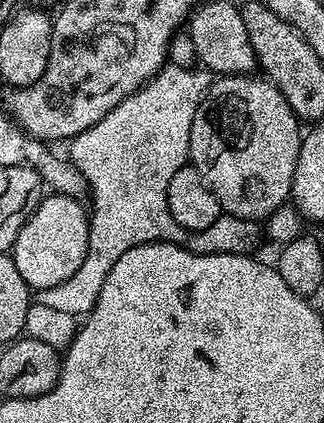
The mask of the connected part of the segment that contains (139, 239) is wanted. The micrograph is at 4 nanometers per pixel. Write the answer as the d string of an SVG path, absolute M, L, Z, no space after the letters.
M176 64L164 65L162 71L144 84L142 88L123 99L100 122L94 123L89 130L82 131L69 142L68 159L84 175L88 191L93 198L93 206L89 214L89 246L81 269L69 278L68 282L55 287L38 289L35 302L43 304L56 311L71 314L76 318L88 315L95 308L100 296L101 287L105 284L109 271L117 264L117 260L125 251L135 245L165 243L179 245L193 254L251 254L256 250L261 240L261 228L254 220L242 220L236 216L221 214L213 226L201 231L185 230L169 211L168 188L174 174L188 165L191 151L189 150L189 135L193 118L211 92L215 74L204 68L188 69Z

